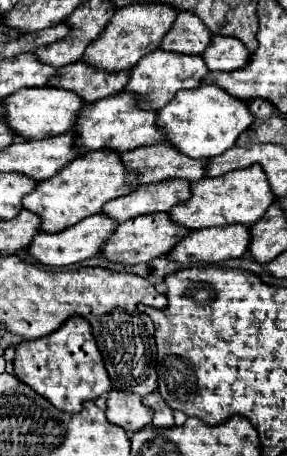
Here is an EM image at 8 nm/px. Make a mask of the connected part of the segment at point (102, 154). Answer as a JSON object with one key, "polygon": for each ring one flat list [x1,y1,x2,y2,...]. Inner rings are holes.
{"polygon":[[111,149,101,151,87,151,79,159,73,161,73,165,65,167,59,175,41,181,27,197,23,197,23,207,41,215,43,225,41,229,45,233,59,233,81,219,95,215,103,209,103,205,115,197,129,195,139,187,139,173,133,173,123,165,119,153,111,153]]}

